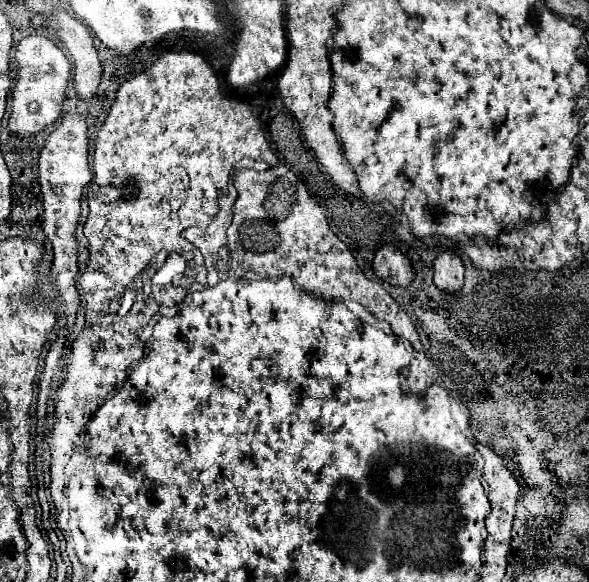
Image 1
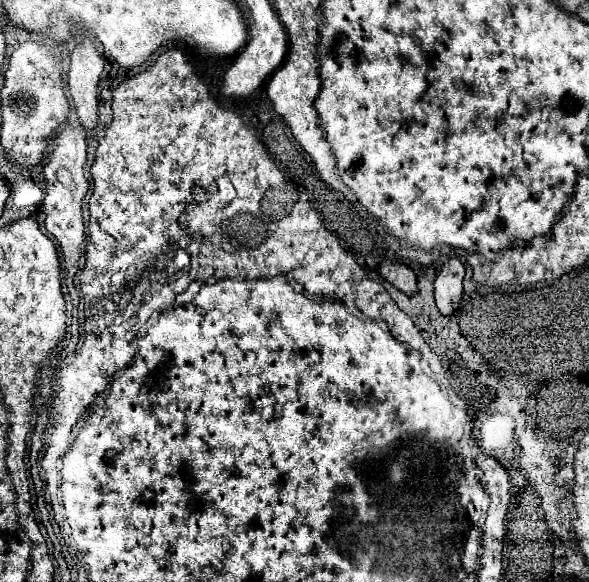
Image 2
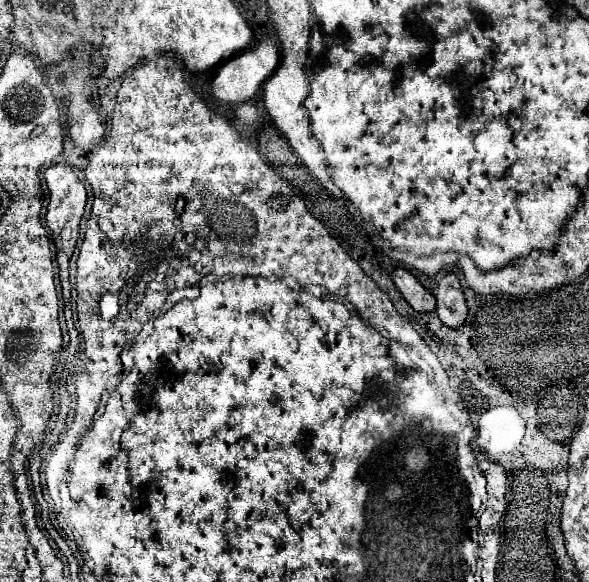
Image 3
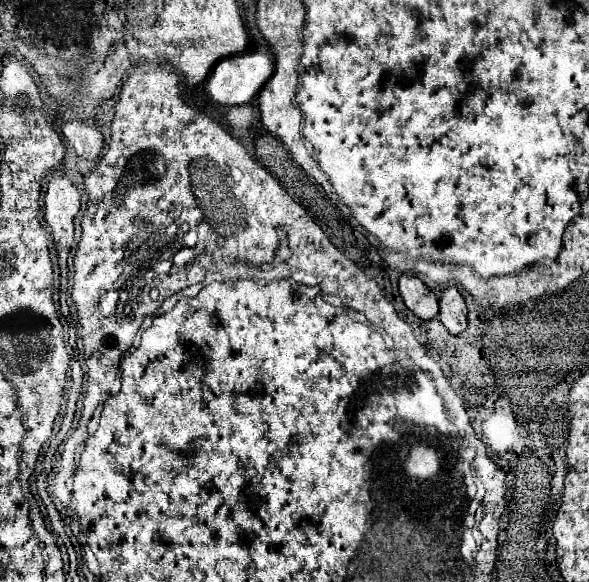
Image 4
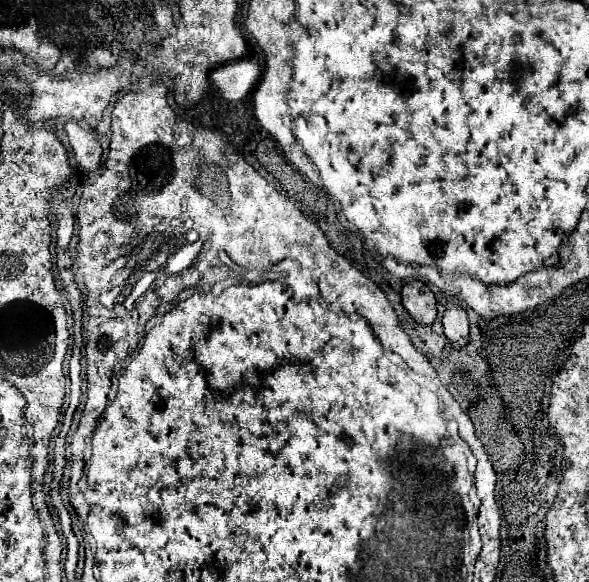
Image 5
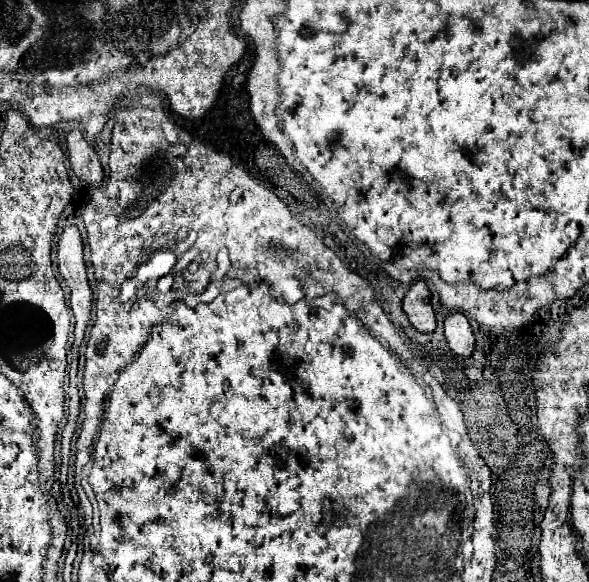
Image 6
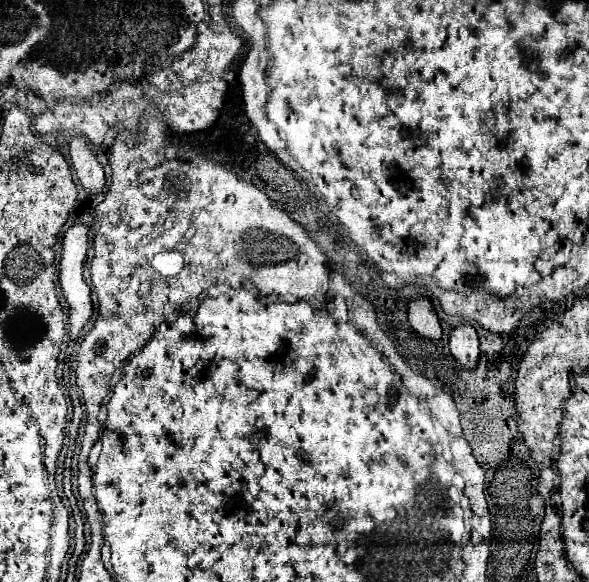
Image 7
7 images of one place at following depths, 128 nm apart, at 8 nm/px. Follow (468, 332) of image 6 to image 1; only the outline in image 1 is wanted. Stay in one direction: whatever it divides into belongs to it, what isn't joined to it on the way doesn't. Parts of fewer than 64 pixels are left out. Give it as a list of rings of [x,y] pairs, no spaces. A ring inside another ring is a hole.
[[[442,252],[434,262],[434,284],[444,292],[456,292],[464,284],[464,264],[452,252]]]

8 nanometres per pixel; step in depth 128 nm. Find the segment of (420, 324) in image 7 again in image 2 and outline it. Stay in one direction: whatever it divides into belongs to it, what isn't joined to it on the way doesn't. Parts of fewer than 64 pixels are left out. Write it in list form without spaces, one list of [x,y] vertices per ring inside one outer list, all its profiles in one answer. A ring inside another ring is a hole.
[[[384,260],[380,264],[380,274],[394,284],[398,290],[402,290],[406,296],[414,296],[418,292],[416,286],[416,274],[412,272],[412,268],[408,268],[406,264],[398,264],[398,262],[390,262]]]

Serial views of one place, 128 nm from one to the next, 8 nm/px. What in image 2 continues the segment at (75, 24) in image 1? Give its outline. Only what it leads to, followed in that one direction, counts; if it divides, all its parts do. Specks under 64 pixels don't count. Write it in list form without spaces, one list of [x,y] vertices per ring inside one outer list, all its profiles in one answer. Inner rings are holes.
[[[80,36],[80,44],[76,44],[70,54],[68,88],[84,130],[98,126],[98,80],[102,68],[104,60],[98,54],[96,46],[88,38]],[[90,60],[94,62],[92,66],[88,66]]]

